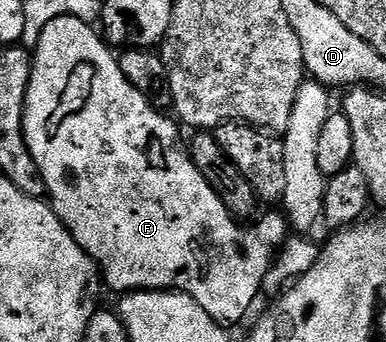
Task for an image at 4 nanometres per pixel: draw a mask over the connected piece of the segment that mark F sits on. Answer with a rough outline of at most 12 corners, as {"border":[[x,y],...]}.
{"border":[[93,24],[42,29],[26,145],[119,293],[240,323],[243,227]]}

